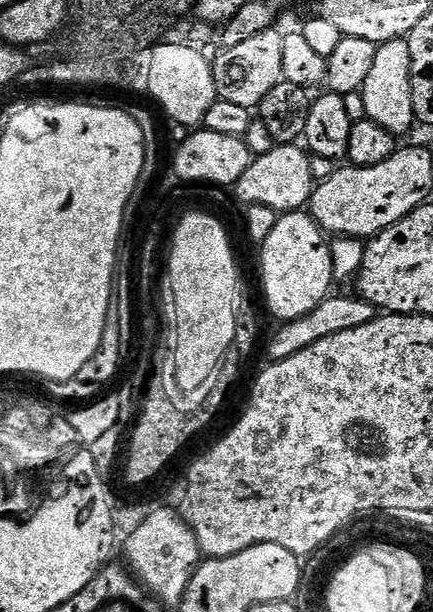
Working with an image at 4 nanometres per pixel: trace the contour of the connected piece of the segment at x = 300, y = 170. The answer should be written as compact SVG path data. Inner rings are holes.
M294 143L278 145L269 152L252 159L240 178L231 186L231 192L248 206L258 204L276 214L302 209L312 196L311 162L308 153Z

